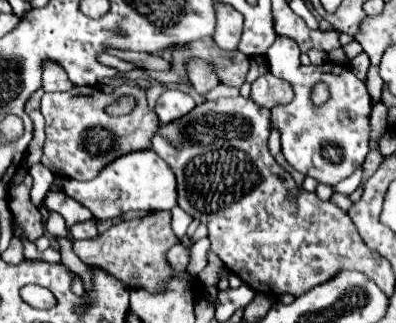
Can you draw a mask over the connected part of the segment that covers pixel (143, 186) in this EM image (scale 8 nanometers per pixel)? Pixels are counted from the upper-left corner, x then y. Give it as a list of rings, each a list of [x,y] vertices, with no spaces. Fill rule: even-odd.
[[[152,150],[130,152],[106,164],[90,182],[62,178],[62,192],[86,206],[96,220],[112,220],[128,210],[172,210],[176,206],[176,178],[170,166]]]

